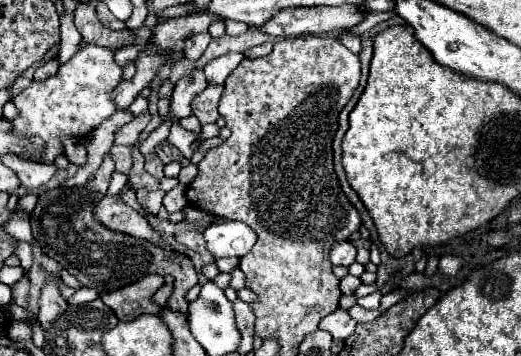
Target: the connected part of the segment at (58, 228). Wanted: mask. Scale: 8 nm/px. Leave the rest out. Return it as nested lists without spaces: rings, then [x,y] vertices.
[[[92,180],[74,188],[62,186],[54,190],[44,190],[38,196],[36,208],[30,214],[34,240],[50,258],[58,260],[70,274],[74,274],[82,286],[96,288],[98,292],[110,292],[128,286],[130,282],[146,274],[170,274],[174,276],[174,292],[168,298],[168,306],[172,310],[186,312],[186,292],[198,282],[198,274],[194,270],[192,260],[186,254],[162,252],[162,248],[158,248],[158,244],[152,244],[150,240],[102,228],[102,224],[98,224],[94,216],[94,204],[98,200],[100,190],[96,190]]]

